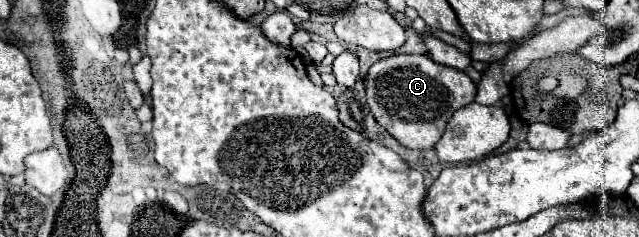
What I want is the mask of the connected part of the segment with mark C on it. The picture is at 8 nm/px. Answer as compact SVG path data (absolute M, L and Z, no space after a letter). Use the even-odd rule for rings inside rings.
M397 54L375 62L365 78L365 90L375 120L395 140L415 150L433 148L443 136L453 112L471 104L477 94L477 86L465 72L441 66L427 54Z

